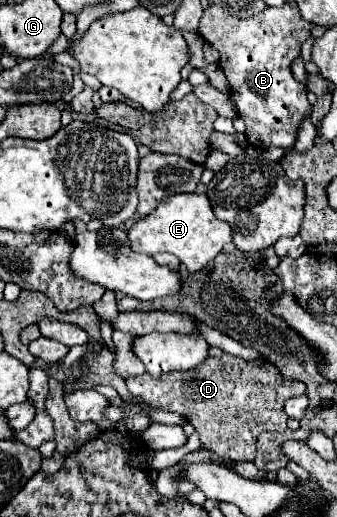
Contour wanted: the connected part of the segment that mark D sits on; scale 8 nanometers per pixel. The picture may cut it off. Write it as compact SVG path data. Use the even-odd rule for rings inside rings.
M210 348L210 356L202 368L170 372L160 378L144 372L142 376L126 378L126 386L134 396L144 398L148 404L182 414L200 432L202 446L208 446L214 454L234 462L254 460L260 432L284 432L288 416L282 412L282 404L288 398L302 396L306 390L304 382L282 378L268 360L244 360L222 352L220 348Z

